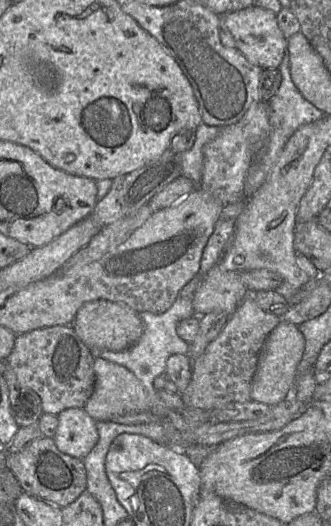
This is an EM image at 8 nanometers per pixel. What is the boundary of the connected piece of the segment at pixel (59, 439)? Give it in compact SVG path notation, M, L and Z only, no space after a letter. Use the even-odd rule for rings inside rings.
M68 408L58 415L58 426L53 436L57 448L72 457L84 459L99 439L96 421L83 408Z

